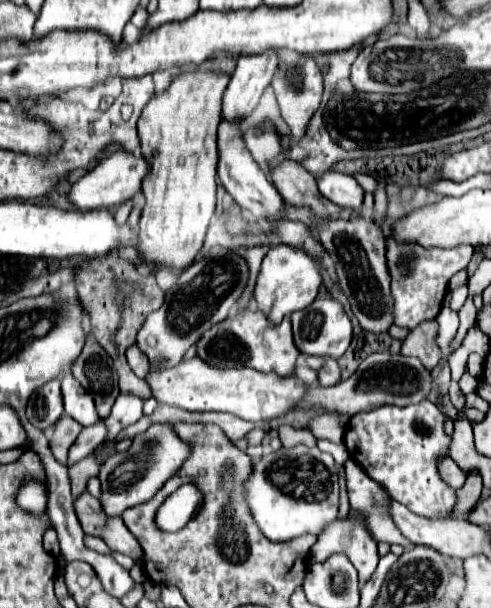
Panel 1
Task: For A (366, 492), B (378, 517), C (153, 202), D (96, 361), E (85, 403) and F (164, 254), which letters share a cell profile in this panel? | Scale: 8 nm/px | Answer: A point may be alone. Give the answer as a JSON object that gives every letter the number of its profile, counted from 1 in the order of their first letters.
{"A":1,"B":1,"C":2,"D":3,"E":4,"F":2}

